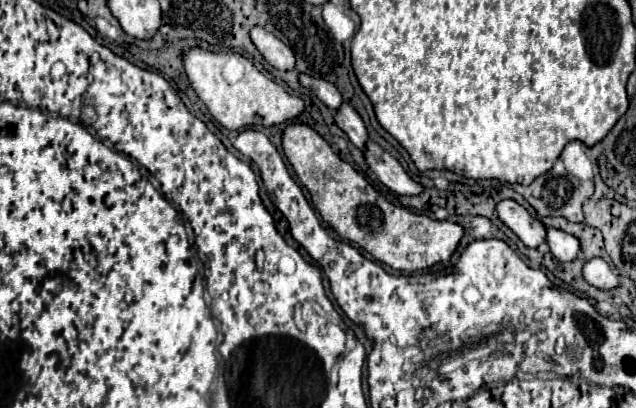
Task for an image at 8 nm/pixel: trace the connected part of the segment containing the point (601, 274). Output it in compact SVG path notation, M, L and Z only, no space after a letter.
M594 257L594 259L584 263L582 277L590 285L594 285L596 289L614 289L620 283L620 277L616 277L612 273L612 269L608 267L608 263L604 259L600 259L600 257Z

